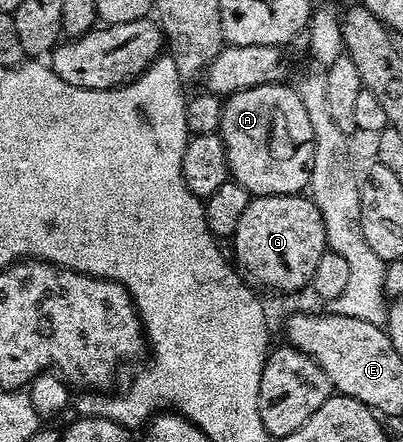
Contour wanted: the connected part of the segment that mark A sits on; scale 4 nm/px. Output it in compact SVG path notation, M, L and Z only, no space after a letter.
M276 82L274 84L258 84L249 90L241 90L235 92L231 96L223 100L223 113L221 114L221 122L219 123L219 135L222 136L225 142L225 154L229 162L229 170L231 171L230 179L235 180L241 186L245 186L245 190L251 193L252 197L256 196L293 196L302 193L308 187L310 182L311 165L314 158L314 134L312 123L309 122L309 117L305 114L305 106L302 105L302 100L299 97L298 91L294 87L286 88L286 83Z

